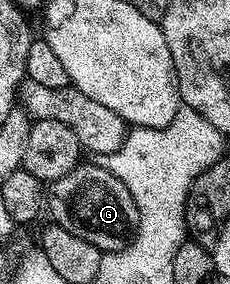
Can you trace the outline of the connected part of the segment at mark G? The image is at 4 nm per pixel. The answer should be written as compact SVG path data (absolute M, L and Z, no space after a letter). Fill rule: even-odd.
M88 161L82 162L73 170L70 175L57 179L51 184L47 191L47 211L53 214L52 219L56 226L67 229L67 233L75 233L75 237L80 237L82 241L87 241L95 245L102 253L110 251L121 251L129 243L133 242L137 226L139 225L139 209L123 181L109 172L108 167L98 165Z

